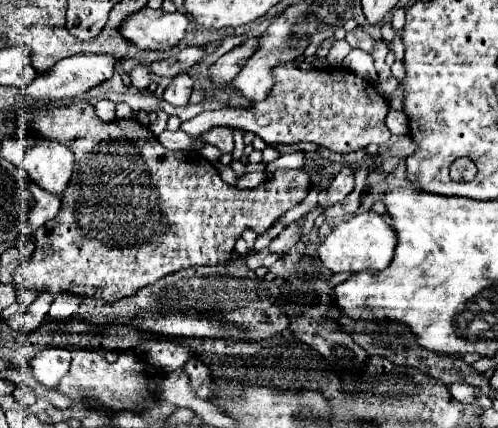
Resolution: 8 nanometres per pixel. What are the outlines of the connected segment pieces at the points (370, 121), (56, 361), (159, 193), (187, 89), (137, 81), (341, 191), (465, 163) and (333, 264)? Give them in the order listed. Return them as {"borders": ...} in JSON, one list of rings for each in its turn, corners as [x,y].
{"borders":[[[[283,64],[273,70],[275,86],[267,100],[251,108],[219,108],[203,112],[181,124],[189,136],[201,136],[211,126],[233,126],[255,132],[267,144],[301,144],[311,142],[337,154],[365,150],[369,144],[387,144],[391,138],[385,126],[389,102],[373,88],[371,82],[349,70],[299,70]]],[[[45,348],[33,358],[31,370],[37,384],[41,384],[47,390],[55,390],[61,378],[67,374],[69,362],[71,352],[67,348]]],[[[71,102],[71,104],[63,104],[63,106],[47,106],[47,108],[23,108],[17,114],[17,132],[21,136],[29,136],[35,134],[37,138],[45,138],[45,140],[53,140],[59,144],[65,144],[67,148],[71,148],[71,152],[75,154],[75,170],[73,170],[73,178],[71,184],[67,186],[63,198],[61,198],[61,210],[57,214],[55,220],[51,220],[51,224],[45,224],[43,228],[39,228],[33,236],[35,236],[35,252],[31,254],[29,260],[25,260],[17,270],[15,270],[15,286],[17,290],[37,290],[37,292],[49,292],[53,298],[67,292],[67,294],[75,294],[75,296],[87,296],[87,298],[99,298],[105,300],[107,304],[113,304],[115,300],[127,298],[127,296],[135,296],[135,292],[139,292],[139,288],[143,288],[145,284],[153,284],[155,280],[167,276],[169,272],[179,272],[183,268],[189,266],[215,266],[215,264],[223,264],[231,258],[233,254],[233,246],[235,240],[241,238],[243,230],[251,228],[257,236],[267,232],[277,218],[287,212],[289,208],[297,206],[299,202],[305,200],[309,188],[311,188],[311,176],[303,170],[277,170],[271,180],[263,182],[261,186],[253,188],[253,190],[239,190],[233,188],[229,184],[225,184],[219,176],[219,172],[215,170],[215,166],[205,160],[203,156],[199,158],[197,152],[173,152],[163,148],[159,142],[141,142],[141,146],[129,144],[129,142],[119,142],[119,140],[105,140],[109,138],[109,134],[113,132],[113,124],[105,124],[95,116],[95,110],[89,102]]],[[[179,74],[173,78],[173,82],[165,88],[163,100],[171,106],[185,106],[189,102],[189,96],[193,92],[193,80],[187,74]]],[[[143,64],[133,66],[131,72],[129,72],[129,78],[131,78],[131,84],[133,84],[137,90],[149,88],[149,84],[151,84],[151,74],[147,72],[147,68],[145,68]]],[[[343,168],[339,172],[339,176],[331,182],[329,188],[320,191],[318,195],[318,205],[325,208],[337,204],[337,202],[343,202],[343,198],[353,192],[353,186],[355,186],[355,178],[353,178],[353,170],[351,168]]],[[[459,158],[451,164],[451,178],[453,180],[461,180],[461,182],[469,182],[475,178],[475,164],[467,158]]],[[[365,212],[365,214],[355,214],[349,220],[339,222],[317,248],[317,258],[333,274],[337,274],[337,272],[357,274],[357,272],[365,272],[365,270],[375,274],[375,272],[381,272],[383,268],[387,268],[387,264],[393,258],[393,252],[395,252],[393,228],[385,222],[383,216],[379,216],[375,212]]]]}

